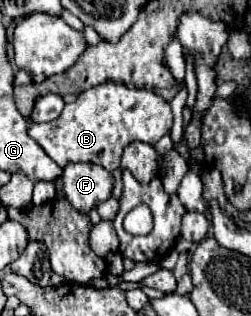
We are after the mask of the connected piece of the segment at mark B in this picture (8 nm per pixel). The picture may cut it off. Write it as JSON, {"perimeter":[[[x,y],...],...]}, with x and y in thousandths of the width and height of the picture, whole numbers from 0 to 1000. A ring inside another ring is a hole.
{"perimeter":[[[406,263],[311,301],[295,326],[271,326],[247,364],[199,389],[127,389],[112,427],[223,509],[247,535],[271,516],[390,516],[446,541],[478,528],[486,472],[534,446],[622,459],[637,434],[685,408],[685,345],[645,307],[582,282],[502,282],[494,269]]]}

